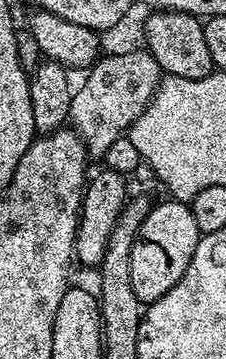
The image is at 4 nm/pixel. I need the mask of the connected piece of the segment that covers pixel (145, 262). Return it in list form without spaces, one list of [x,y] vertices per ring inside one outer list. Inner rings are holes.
[[[184,201],[167,202],[157,202],[150,209],[146,221],[142,221],[142,229],[138,229],[138,237],[130,253],[130,281],[134,285],[134,293],[138,293],[144,305],[158,301],[158,297],[170,293],[170,289],[178,285],[190,265],[190,257],[194,257],[194,249],[201,236],[191,206]]]

